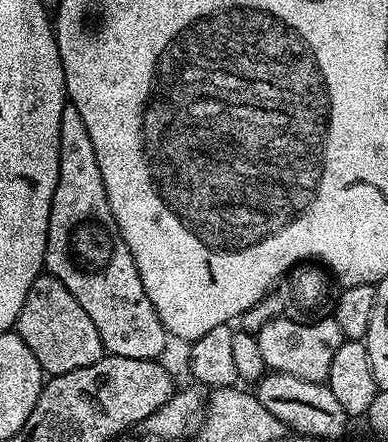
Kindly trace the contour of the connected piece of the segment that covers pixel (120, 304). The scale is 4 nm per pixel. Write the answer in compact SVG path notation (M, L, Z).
M69 103L60 115L60 171L56 191L52 195L44 269L49 276L60 279L68 291L72 291L72 299L76 299L76 303L84 307L88 319L96 323L96 331L107 354L149 361L163 356L161 353L168 342L166 328L164 323L160 323L160 315L156 315L156 307L152 307L152 299L148 299L144 291L132 251L128 251L124 239L118 234L118 224L112 215L112 207L108 207L108 191L104 191L104 179L100 175L100 163L96 163L96 147L92 147L88 126L80 116L80 111L76 111L76 107Z

